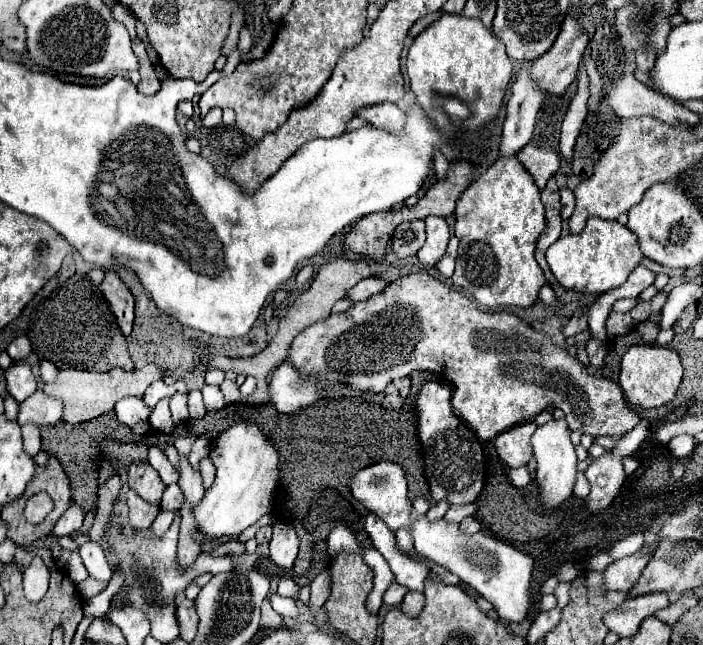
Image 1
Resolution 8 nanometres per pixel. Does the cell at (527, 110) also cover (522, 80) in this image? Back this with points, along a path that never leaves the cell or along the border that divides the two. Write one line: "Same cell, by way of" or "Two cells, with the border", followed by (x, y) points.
Same cell, by way of (529, 99)

